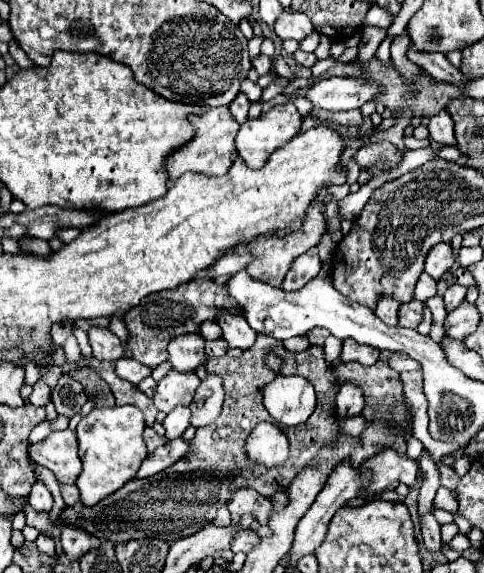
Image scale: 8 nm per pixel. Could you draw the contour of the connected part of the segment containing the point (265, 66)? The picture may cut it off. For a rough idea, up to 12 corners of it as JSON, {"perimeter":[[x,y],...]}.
{"perimeter":[[266,55],[252,59],[258,75],[266,75],[272,69],[272,59]]}

